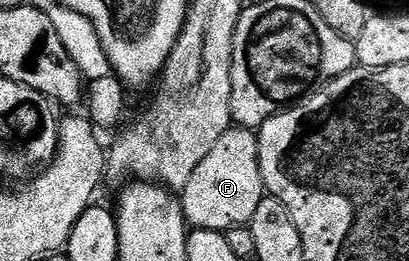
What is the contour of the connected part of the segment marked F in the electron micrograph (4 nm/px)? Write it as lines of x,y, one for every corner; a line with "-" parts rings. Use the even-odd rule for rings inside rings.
236,128
217,139
209,155
197,163
193,175
189,175
181,190
183,214
192,230
207,229
223,233
238,225
250,226
265,196
263,172
259,166
261,141
255,137
258,136
250,129

